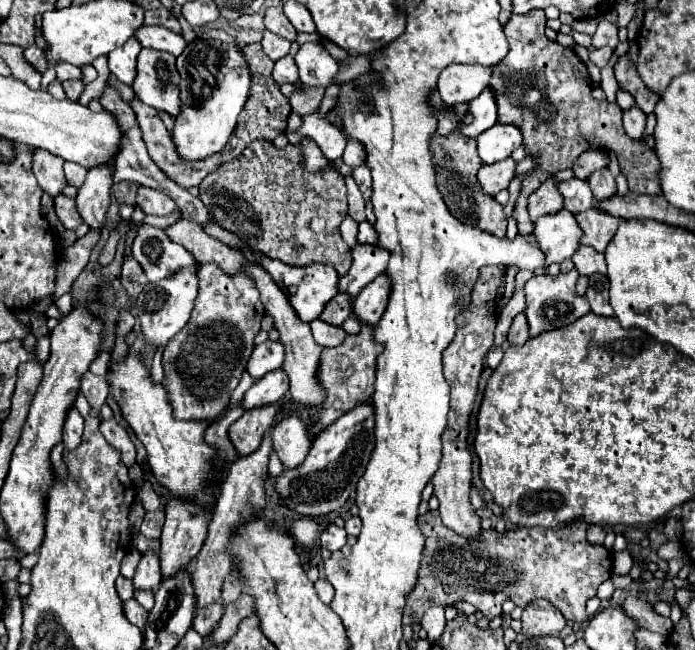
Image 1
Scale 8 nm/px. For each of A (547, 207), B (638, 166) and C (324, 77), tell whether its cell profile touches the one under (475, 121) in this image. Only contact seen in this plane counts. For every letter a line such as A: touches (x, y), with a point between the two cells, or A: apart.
A: apart
B: touches (495, 102)
C: apart

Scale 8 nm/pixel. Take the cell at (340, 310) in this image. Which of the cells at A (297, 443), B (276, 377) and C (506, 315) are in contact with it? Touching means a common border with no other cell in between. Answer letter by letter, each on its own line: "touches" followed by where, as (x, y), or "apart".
A: apart
B: apart
C: apart

